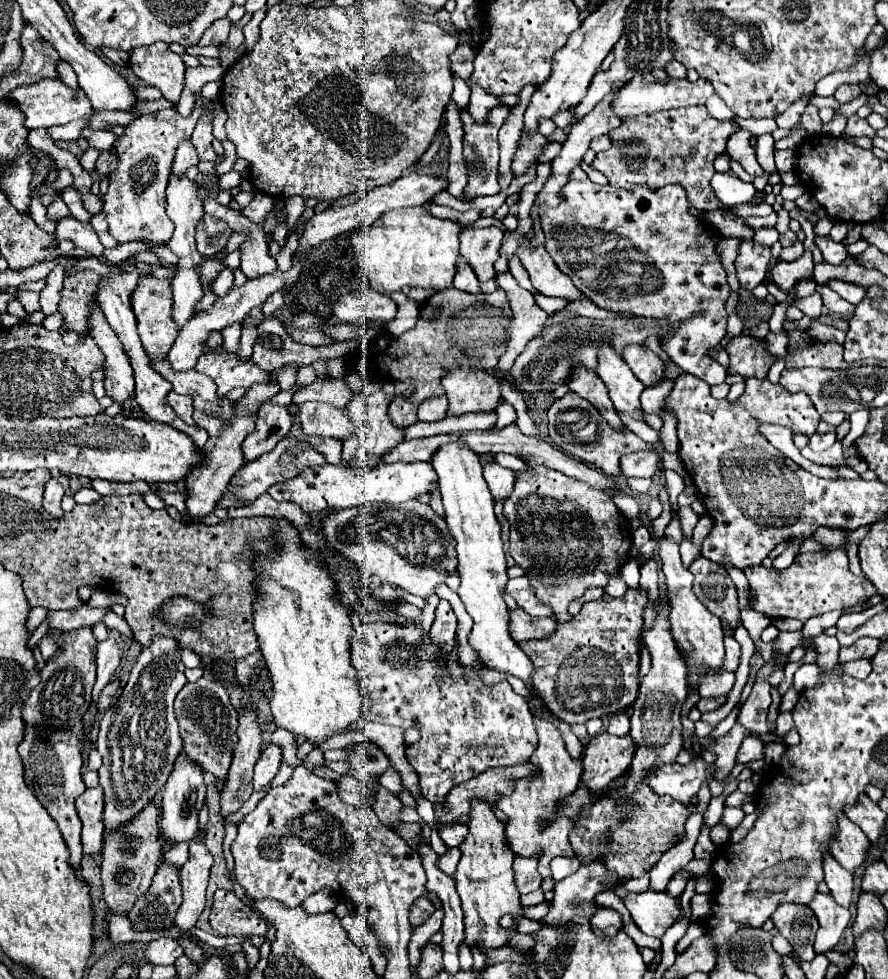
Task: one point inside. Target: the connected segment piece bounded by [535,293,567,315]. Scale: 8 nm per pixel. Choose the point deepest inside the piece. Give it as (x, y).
(547, 304)

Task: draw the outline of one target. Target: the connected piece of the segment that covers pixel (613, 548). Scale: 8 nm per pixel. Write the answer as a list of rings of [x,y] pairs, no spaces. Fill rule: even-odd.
[[[533,465],[529,467],[529,473],[517,473],[515,491],[505,501],[505,517],[511,525],[509,553],[529,577],[537,599],[559,615],[567,613],[571,601],[581,599],[589,587],[605,587],[611,575],[621,577],[621,567],[629,561],[631,553],[631,529],[629,521],[615,507],[611,495],[601,493],[587,483],[571,479],[559,471]]]

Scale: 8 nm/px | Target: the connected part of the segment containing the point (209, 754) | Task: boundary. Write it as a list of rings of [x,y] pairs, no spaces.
[[[205,673],[199,681],[187,683],[179,691],[179,695],[175,697],[175,717],[179,721],[179,731],[181,731],[181,737],[185,743],[183,751],[191,757],[191,761],[201,765],[201,769],[205,773],[215,775],[217,781],[221,777],[225,777],[229,771],[229,765],[231,765],[233,749],[239,741],[237,711],[233,709],[233,705],[229,701],[227,689],[223,689],[221,683],[217,683],[217,679],[213,679],[209,673]]]

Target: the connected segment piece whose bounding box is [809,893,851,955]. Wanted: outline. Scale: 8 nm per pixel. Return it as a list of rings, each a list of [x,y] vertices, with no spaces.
[[[817,893],[817,897],[813,899],[813,903],[809,903],[809,907],[813,909],[813,913],[819,919],[819,931],[817,931],[817,939],[815,939],[815,953],[823,955],[827,951],[833,951],[835,945],[839,943],[843,931],[849,925],[849,911],[841,909],[831,895],[823,895]]]

